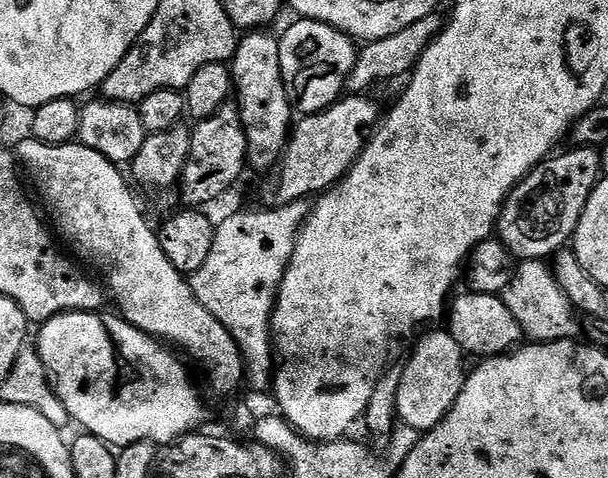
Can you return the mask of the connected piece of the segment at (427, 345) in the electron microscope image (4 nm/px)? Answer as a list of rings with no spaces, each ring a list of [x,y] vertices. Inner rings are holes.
[[[443,333],[426,335],[417,344],[416,355],[409,360],[408,367],[405,365],[400,372],[396,413],[403,425],[421,432],[433,430],[447,416],[448,407],[458,400],[460,387],[465,380],[465,359],[460,346],[451,333]]]

